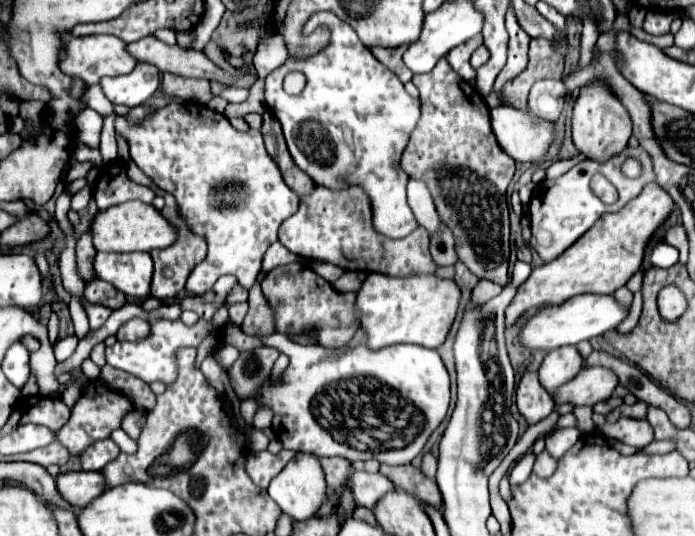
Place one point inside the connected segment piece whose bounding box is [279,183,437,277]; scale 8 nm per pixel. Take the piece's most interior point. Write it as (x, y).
(333, 225)

